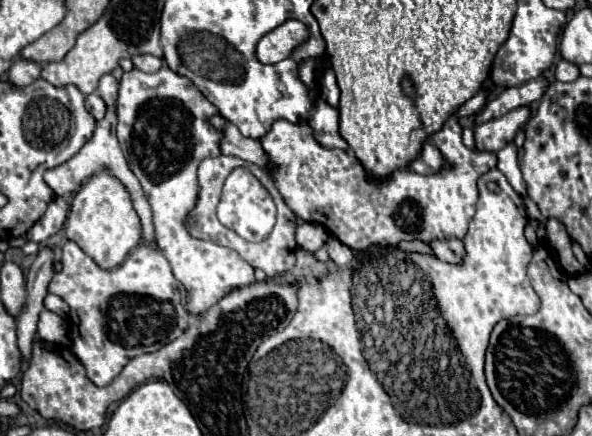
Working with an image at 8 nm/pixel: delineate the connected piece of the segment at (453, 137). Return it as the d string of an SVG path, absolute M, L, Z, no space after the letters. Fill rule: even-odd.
M480 90L445 121L441 131L431 135L431 141L445 159L445 167L437 175L419 175L407 169L397 169L385 179L379 179L379 183L373 183L357 157L343 149L327 149L319 145L309 121L291 123L277 119L259 143L269 157L267 171L289 209L299 219L325 227L329 235L353 251L363 251L373 243L397 245L399 241L411 239L423 243L441 237L463 239L479 197L477 179L497 165L497 155L467 149L461 141L463 129L459 119L478 113L487 96L486 90Z

